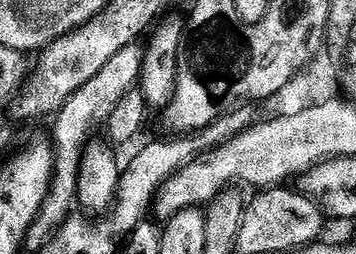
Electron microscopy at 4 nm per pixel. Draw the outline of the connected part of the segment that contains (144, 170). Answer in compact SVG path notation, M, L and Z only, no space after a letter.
M231 112L228 113L228 116L231 121L217 120L206 129L198 130L190 139L179 135L174 138L176 141L155 141L152 145L145 146L132 159L131 166L128 169L126 166L122 170L117 200L114 203L113 212L110 214L117 232L123 233L123 235L130 235L134 232L135 228L148 216L146 213L149 213L152 208L155 194L176 171L195 160L204 151L216 149L218 145L223 145L226 141L231 140L227 136L227 129L235 129L235 125L239 125L239 117L234 117Z

